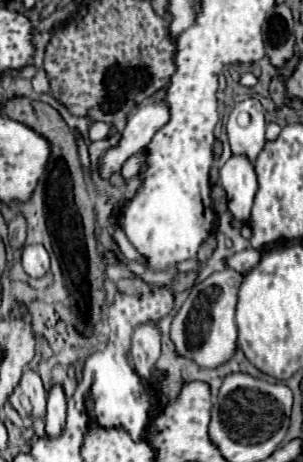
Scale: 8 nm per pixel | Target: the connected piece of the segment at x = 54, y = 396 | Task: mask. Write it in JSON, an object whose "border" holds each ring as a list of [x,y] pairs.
{"border":[[[53,384],[47,396],[47,416],[45,416],[45,432],[47,436],[59,436],[65,426],[67,416],[67,398],[61,384]]]}

